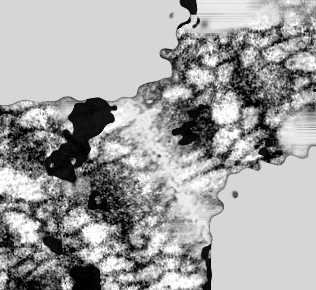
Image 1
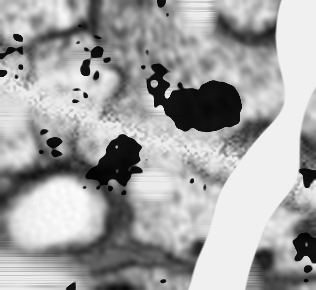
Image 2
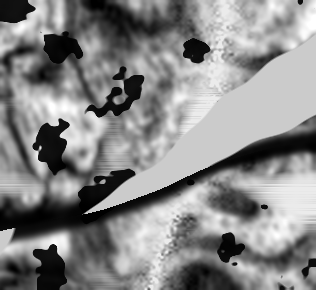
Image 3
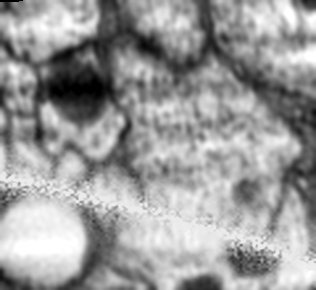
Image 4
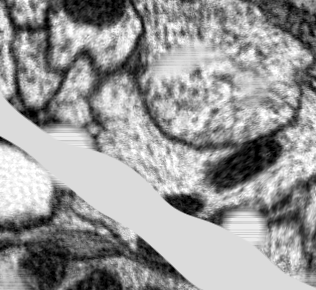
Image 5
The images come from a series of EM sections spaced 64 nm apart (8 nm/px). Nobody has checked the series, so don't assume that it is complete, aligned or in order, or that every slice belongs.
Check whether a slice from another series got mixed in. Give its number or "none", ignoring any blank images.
1

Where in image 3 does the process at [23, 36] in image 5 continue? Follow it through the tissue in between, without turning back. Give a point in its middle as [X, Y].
[26, 198]

